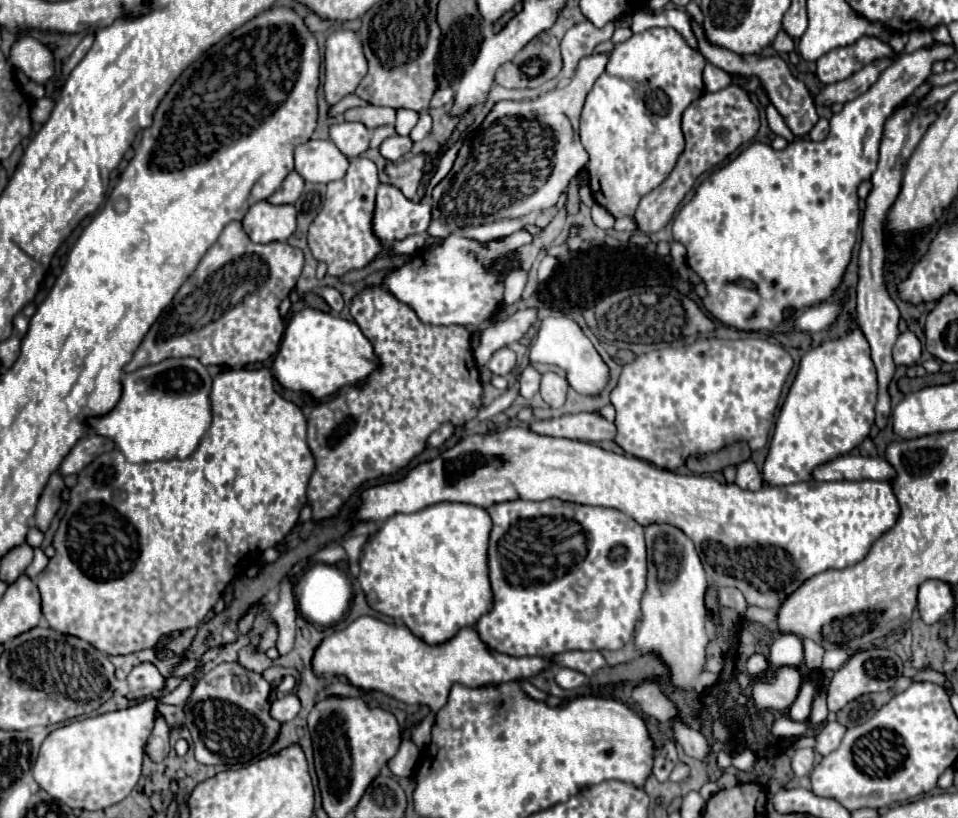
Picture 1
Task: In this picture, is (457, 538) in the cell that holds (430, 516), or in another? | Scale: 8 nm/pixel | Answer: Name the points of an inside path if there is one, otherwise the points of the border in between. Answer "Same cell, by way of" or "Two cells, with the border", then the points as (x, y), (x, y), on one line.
Same cell, by way of (441, 527)

